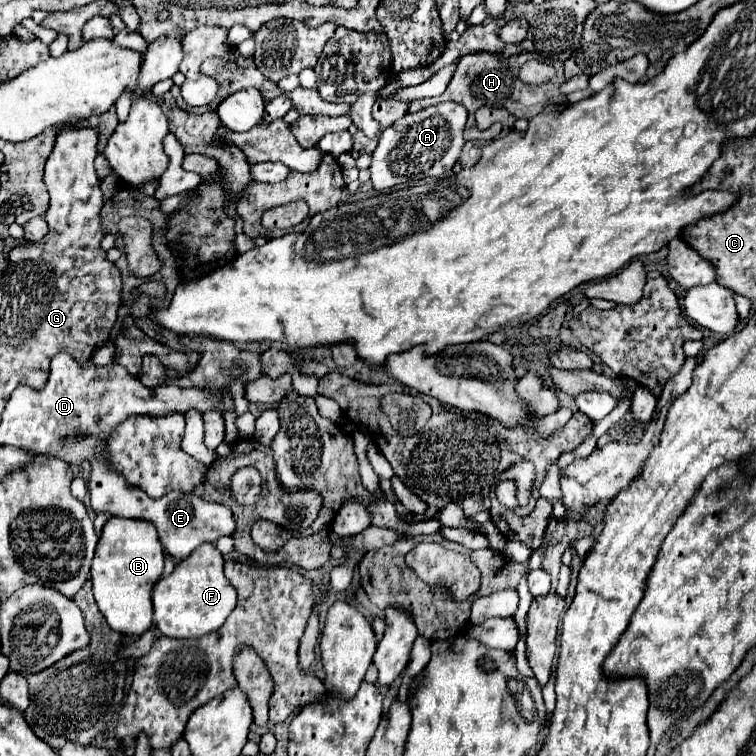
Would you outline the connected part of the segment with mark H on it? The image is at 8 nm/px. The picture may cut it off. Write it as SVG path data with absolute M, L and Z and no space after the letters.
M474 53L474 55L464 55L458 63L458 69L448 85L448 89L440 95L440 97L432 97L432 99L418 99L410 103L408 113L416 113L424 107L430 105L438 105L442 101L454 101L454 103L462 103L468 109L468 129L466 129L466 141L474 141L474 139L492 139L500 133L500 125L492 125L488 131L480 131L474 125L474 111L482 105L502 105L510 115L514 117L524 117L524 119L532 119L538 113L546 113L546 111L564 111L568 107L568 99L566 95L560 91L560 85L566 81L562 75L546 81L542 85L528 85L522 83L518 79L518 71L520 67L530 59L530 53L520 53L520 55L510 55L510 57L502 57L496 53Z

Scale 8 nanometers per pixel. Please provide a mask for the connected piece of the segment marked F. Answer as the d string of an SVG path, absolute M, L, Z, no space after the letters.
M200 545L190 557L180 561L172 575L162 577L152 593L154 621L162 635L188 639L218 631L236 605L236 589L224 575L224 559L216 545Z

